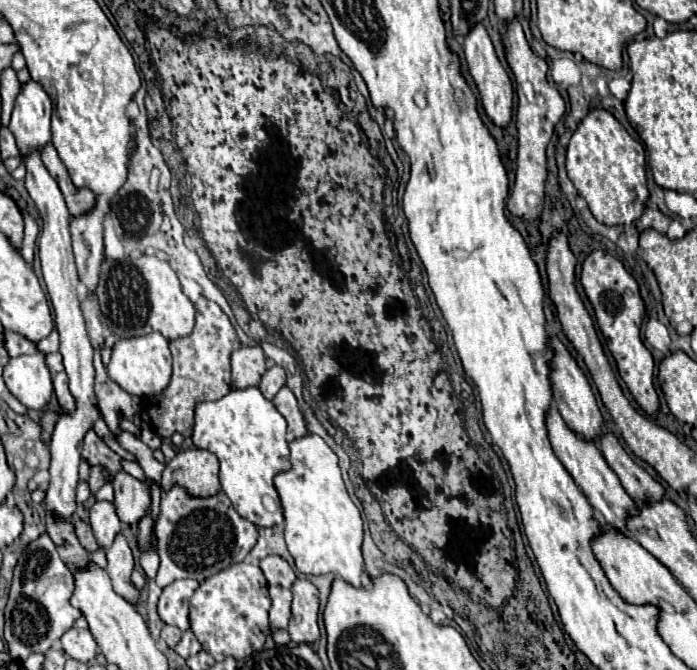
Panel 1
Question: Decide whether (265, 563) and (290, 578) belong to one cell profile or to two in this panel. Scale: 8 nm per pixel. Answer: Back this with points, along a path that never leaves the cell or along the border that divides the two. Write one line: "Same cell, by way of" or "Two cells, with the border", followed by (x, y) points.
Same cell, by way of (285, 569)

